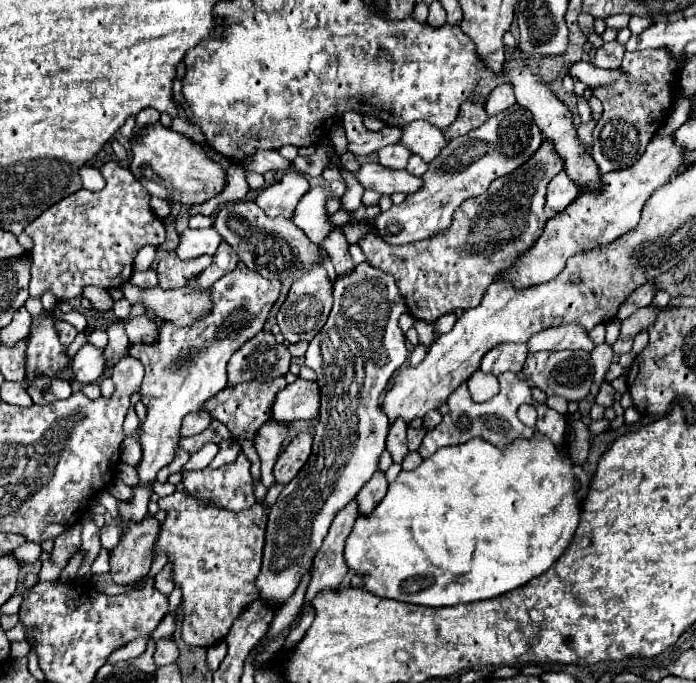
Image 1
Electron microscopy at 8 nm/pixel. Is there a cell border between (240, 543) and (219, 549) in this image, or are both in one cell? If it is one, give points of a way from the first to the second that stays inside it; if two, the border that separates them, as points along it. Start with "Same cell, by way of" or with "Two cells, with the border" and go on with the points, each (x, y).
Same cell, by way of (228, 540)

